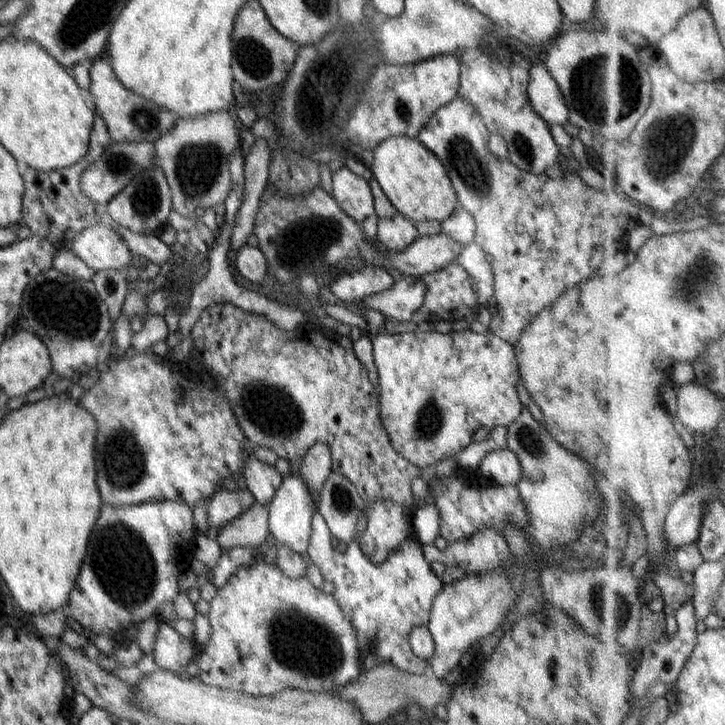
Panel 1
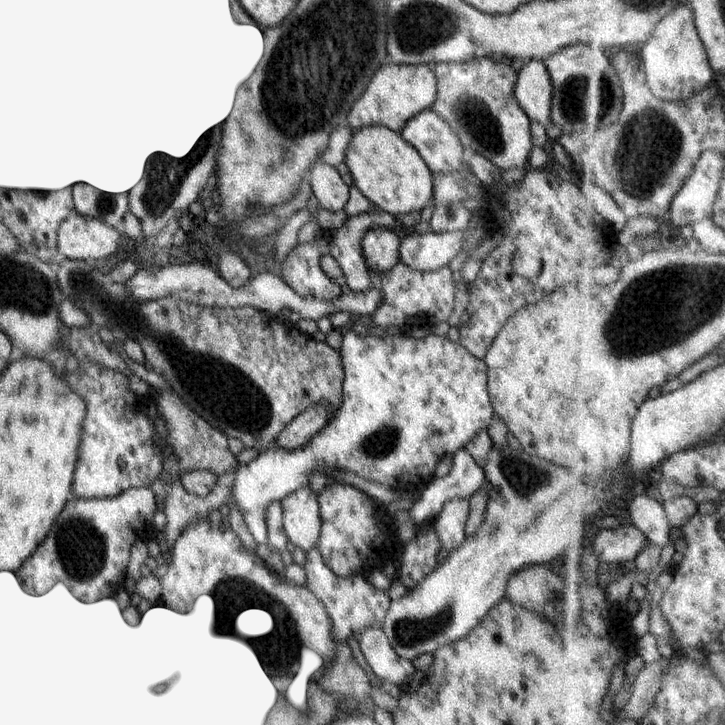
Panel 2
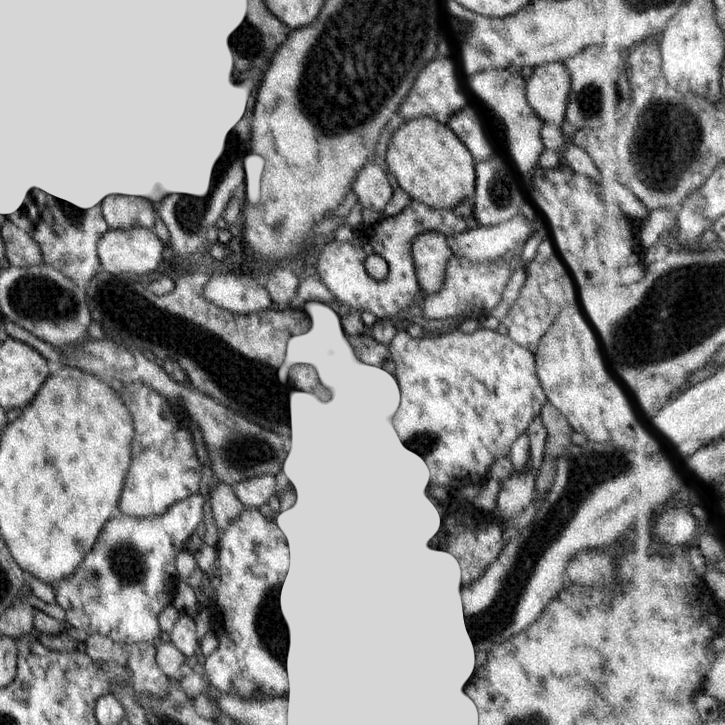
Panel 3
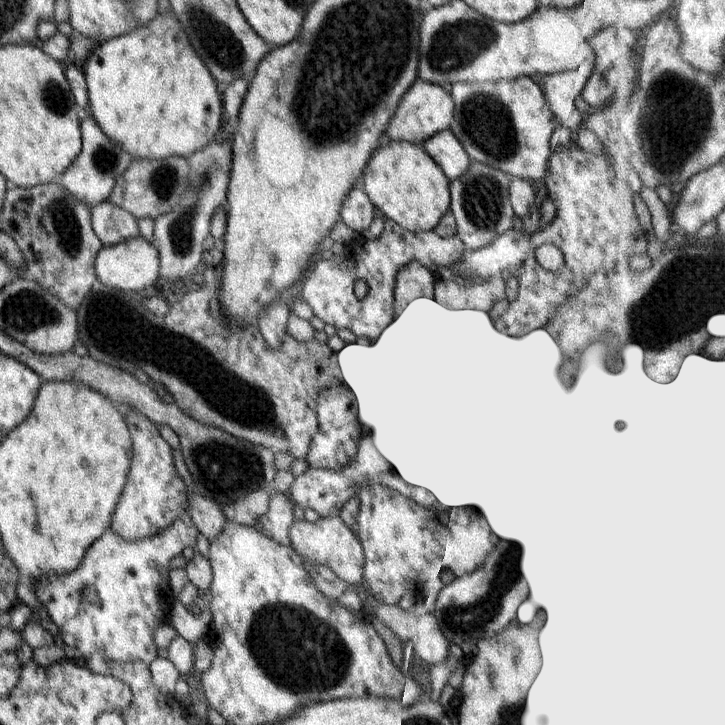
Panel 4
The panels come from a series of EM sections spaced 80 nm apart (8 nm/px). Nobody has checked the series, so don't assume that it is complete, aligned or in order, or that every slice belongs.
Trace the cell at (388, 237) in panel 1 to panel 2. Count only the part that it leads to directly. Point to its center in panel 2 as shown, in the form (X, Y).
(381, 247)

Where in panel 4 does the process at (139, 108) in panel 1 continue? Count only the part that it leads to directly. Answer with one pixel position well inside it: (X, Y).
(91, 178)

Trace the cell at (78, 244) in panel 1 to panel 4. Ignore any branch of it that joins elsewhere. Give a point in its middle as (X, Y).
(133, 265)

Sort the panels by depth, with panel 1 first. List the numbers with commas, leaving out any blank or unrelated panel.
1, 2, 3, 4

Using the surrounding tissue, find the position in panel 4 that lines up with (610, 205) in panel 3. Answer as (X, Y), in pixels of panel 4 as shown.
(621, 187)

